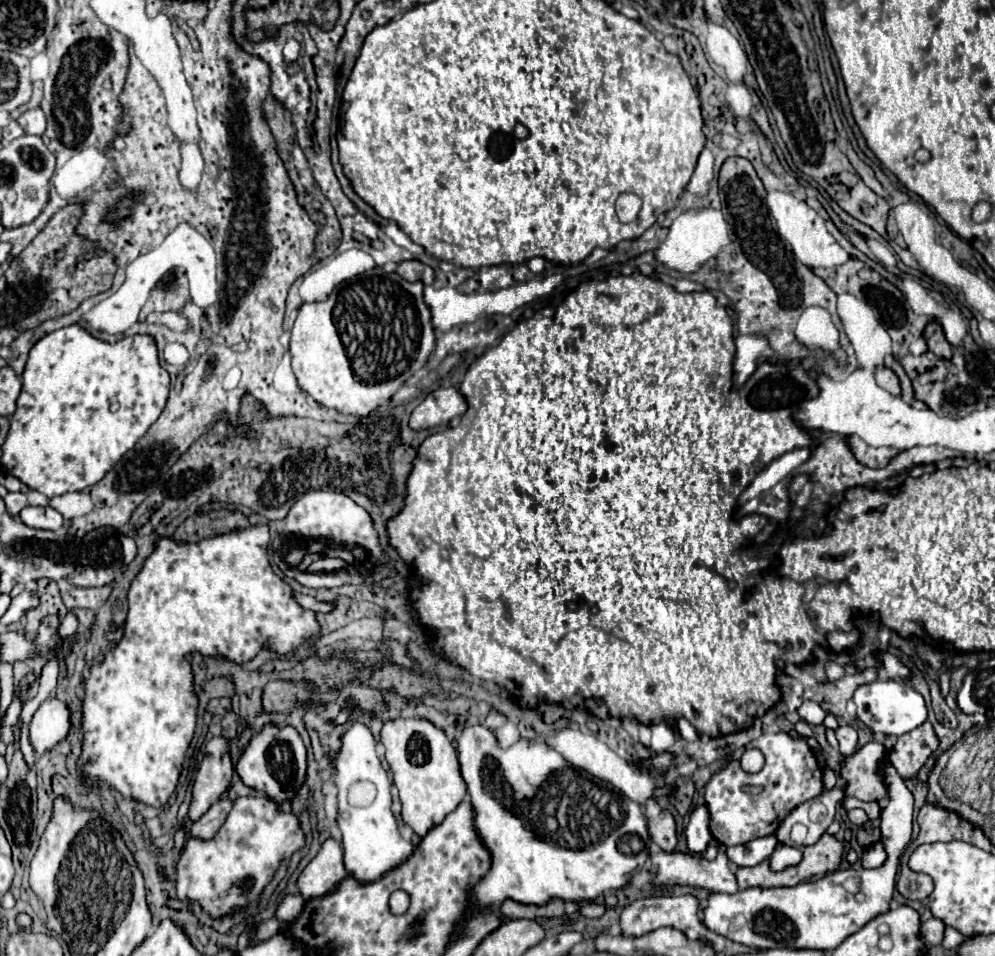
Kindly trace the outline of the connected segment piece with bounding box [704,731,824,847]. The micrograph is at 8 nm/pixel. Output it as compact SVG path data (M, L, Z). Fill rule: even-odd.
M764 733L760 739L752 741L754 749L764 753L764 769L760 773L746 773L740 761L730 761L724 769L716 771L704 787L704 799L710 811L710 831L712 837L726 847L744 845L752 839L774 835L778 825L786 815L800 803L818 797L824 791L822 765L818 763L814 751L808 747L806 739L790 737L788 733ZM742 787L762 787L760 793L744 793Z

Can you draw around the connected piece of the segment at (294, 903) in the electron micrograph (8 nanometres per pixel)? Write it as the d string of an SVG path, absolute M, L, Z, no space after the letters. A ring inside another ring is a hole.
M286 895L282 899L282 903L278 905L278 911L276 911L276 917L280 921L286 921L290 923L292 919L296 919L296 915L300 915L300 907L304 907L304 899L300 895Z

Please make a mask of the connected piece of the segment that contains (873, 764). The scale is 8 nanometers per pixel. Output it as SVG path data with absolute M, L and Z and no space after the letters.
M874 741L866 743L852 757L848 757L842 769L842 777L848 781L846 795L854 795L862 801L882 801L886 793L882 775L886 761L886 747Z

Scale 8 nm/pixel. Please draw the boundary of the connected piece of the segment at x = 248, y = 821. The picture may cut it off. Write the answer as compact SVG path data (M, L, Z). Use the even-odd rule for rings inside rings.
M238 797L214 839L188 839L176 865L176 895L182 901L198 901L212 919L242 913L244 907L260 903L280 863L302 847L304 833L292 813L276 811L266 797Z

